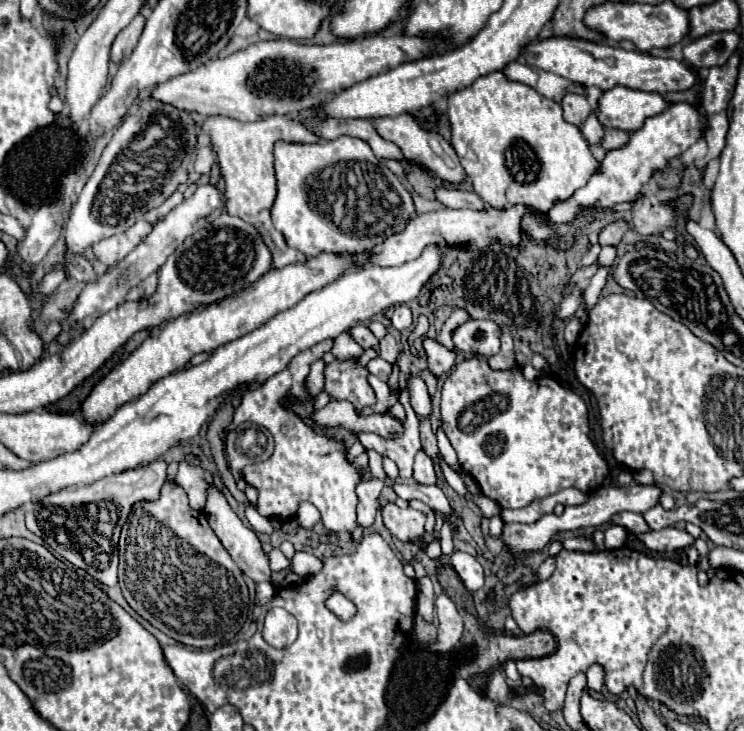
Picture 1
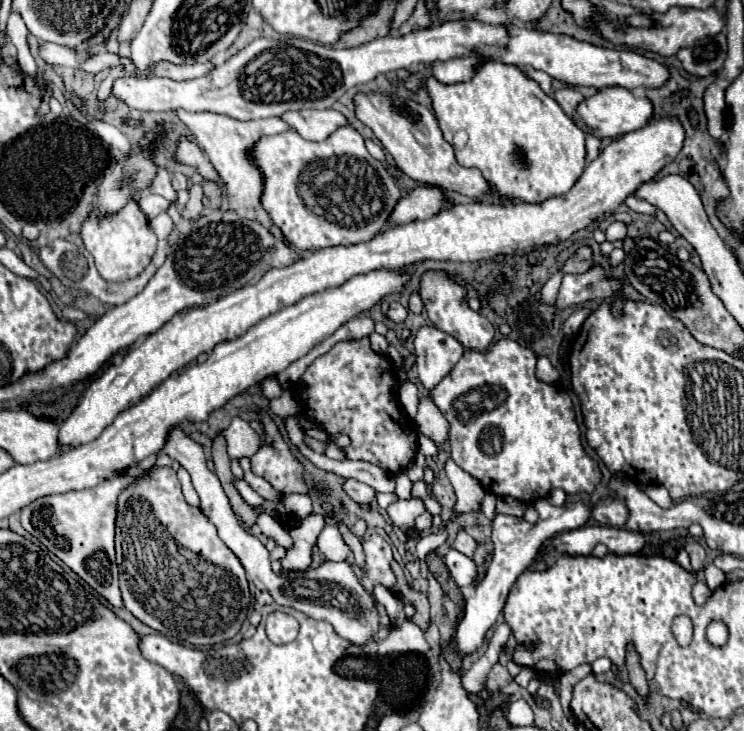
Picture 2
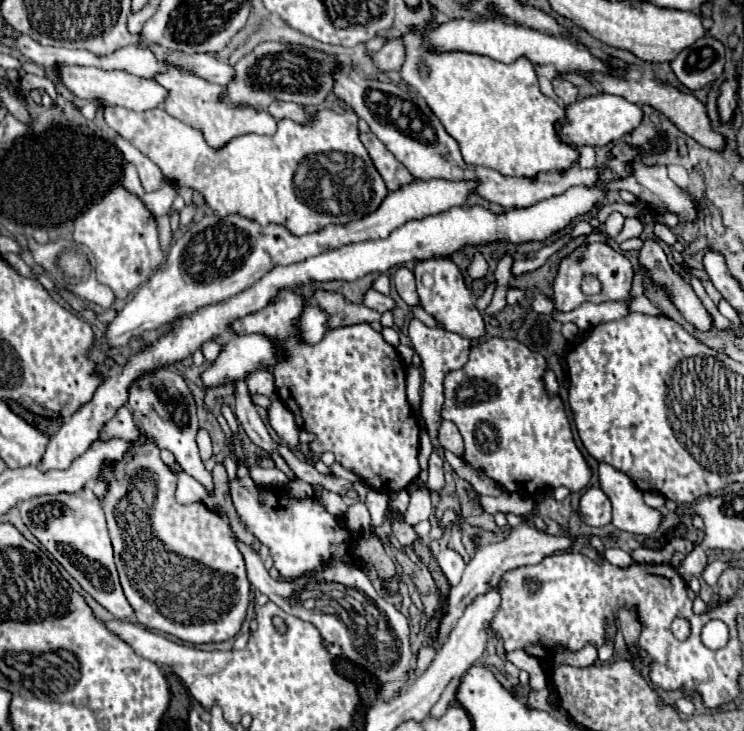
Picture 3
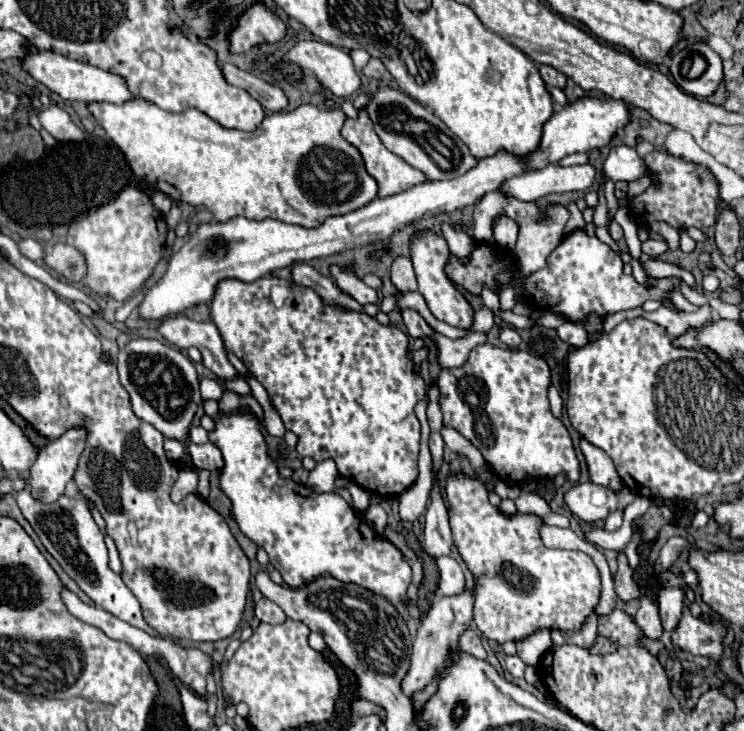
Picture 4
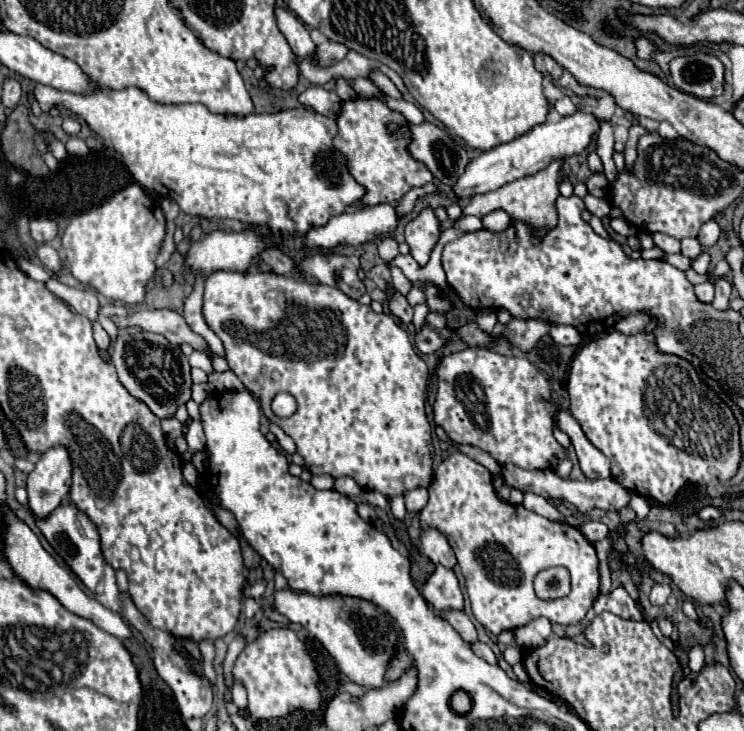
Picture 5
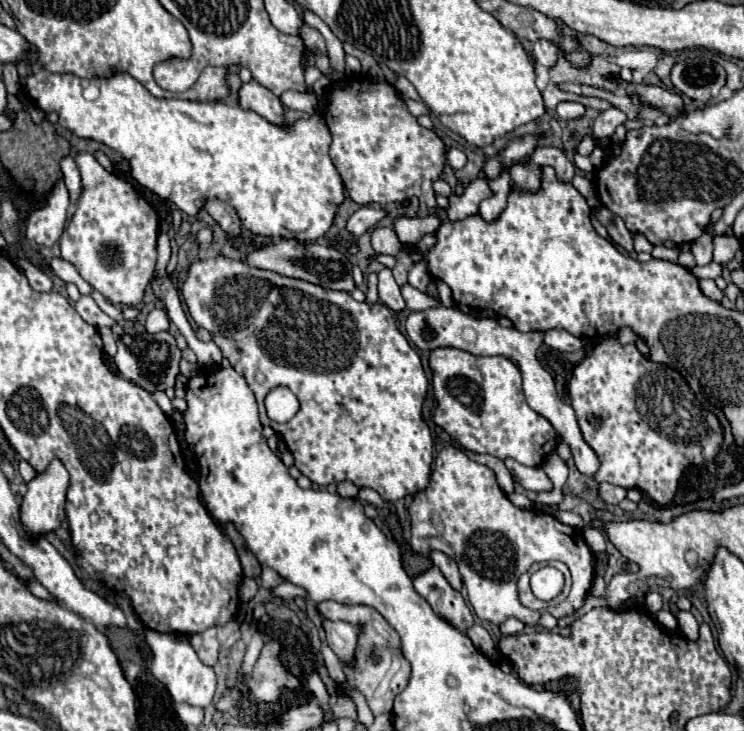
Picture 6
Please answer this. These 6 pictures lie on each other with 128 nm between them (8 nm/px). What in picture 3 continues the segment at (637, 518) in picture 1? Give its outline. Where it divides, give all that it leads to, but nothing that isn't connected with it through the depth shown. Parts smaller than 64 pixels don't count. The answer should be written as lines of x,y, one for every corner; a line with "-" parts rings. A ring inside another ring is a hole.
588,488
580,496
578,514
588,526
606,526
612,520
612,506
600,488

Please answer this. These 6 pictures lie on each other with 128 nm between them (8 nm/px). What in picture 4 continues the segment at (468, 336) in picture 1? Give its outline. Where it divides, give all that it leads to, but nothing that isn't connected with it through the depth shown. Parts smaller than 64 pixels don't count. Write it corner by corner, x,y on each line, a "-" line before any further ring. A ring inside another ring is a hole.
422,230
422,232
414,234
410,240
410,260
414,264
414,272
418,278
418,292
426,298
430,312
434,314
434,318
438,318
450,326
468,328
474,318
474,310
466,302
462,292
458,292
456,286
444,274
444,264
446,264
448,256
450,256
450,250
448,250
446,240
440,234
436,234
434,230

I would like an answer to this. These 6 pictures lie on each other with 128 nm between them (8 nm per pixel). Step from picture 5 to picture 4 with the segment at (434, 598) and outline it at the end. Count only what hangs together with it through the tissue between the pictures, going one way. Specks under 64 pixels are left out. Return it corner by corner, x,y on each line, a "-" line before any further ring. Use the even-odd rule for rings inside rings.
442,556
436,560
438,570
440,570
440,582
434,592
434,596
456,596
464,592
464,574
460,564
450,558

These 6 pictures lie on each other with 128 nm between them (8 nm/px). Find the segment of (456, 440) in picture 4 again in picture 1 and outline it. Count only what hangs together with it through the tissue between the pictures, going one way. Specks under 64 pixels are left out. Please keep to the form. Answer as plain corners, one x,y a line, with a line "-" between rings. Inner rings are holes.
412,376
408,380
410,384
410,394
412,394
412,408
416,412
418,418
426,418
428,414
432,414
432,398
428,394
428,388
424,384
424,380

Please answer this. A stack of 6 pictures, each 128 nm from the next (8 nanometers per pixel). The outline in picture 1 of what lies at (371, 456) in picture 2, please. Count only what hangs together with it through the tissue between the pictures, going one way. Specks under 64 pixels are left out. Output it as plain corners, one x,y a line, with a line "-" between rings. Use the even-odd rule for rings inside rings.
334,358
324,368
324,390
332,400
348,400
356,410
374,406
374,390
368,384
368,368
360,366
356,358

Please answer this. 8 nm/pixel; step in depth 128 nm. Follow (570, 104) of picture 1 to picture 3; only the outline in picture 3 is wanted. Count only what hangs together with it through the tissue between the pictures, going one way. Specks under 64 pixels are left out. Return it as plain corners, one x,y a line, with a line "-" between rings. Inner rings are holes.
554,78
552,80
552,86
554,86
554,92
566,102
566,104
572,104
572,102
576,102
578,100
578,90
576,90
576,86
572,86
568,80
564,80
564,78

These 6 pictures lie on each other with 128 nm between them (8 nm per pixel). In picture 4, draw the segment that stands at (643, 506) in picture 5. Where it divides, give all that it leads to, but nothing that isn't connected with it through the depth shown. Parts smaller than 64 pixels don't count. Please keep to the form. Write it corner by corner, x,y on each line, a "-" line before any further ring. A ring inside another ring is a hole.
640,529
634,530
630,542
624,549
624,552
628,559
628,563
633,570
638,568
640,564
640,558
637,552
637,548
640,544
640,538
641,538
641,530

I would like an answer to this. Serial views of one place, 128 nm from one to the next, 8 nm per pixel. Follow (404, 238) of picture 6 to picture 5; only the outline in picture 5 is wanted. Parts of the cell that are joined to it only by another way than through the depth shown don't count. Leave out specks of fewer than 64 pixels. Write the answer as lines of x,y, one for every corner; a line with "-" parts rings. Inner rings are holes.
554,160
552,164
548,164
548,168
536,172
534,176
526,176
520,180
514,180
510,184
504,184
502,188
494,190
494,192
486,192
486,194
476,194
470,198
470,204
462,210
462,216
474,214
478,218
482,218
484,214
502,208
506,210
512,218
522,220
526,224
530,224
532,228
538,230
538,234
544,234
548,228
552,228
556,224
556,196
558,196
558,172
562,168
562,160

